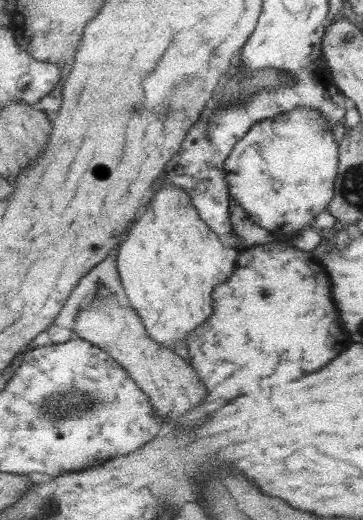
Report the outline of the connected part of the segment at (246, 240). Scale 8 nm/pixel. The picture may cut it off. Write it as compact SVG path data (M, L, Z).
M229 199L228 216L232 232L238 235L240 241L240 245L238 245L239 249L278 240L278 237L275 237L272 233L254 225L254 223L248 219L243 209L233 200Z

